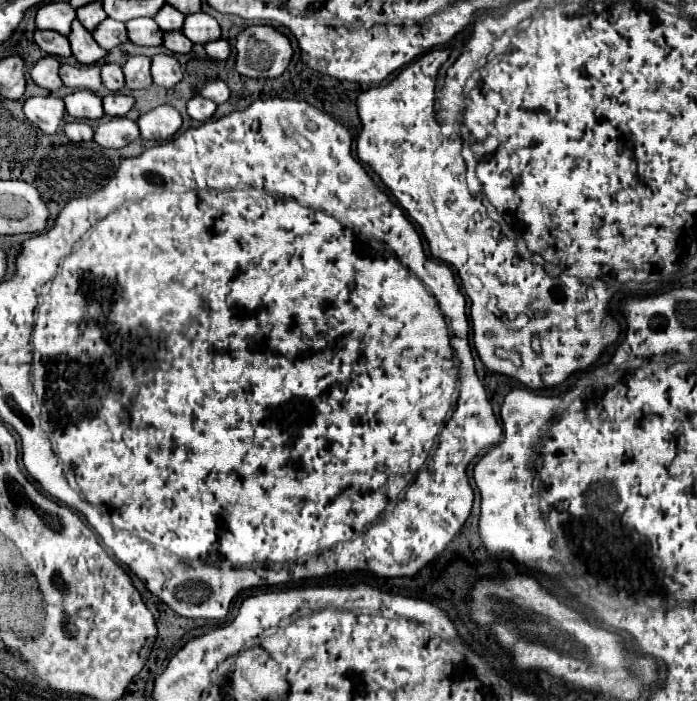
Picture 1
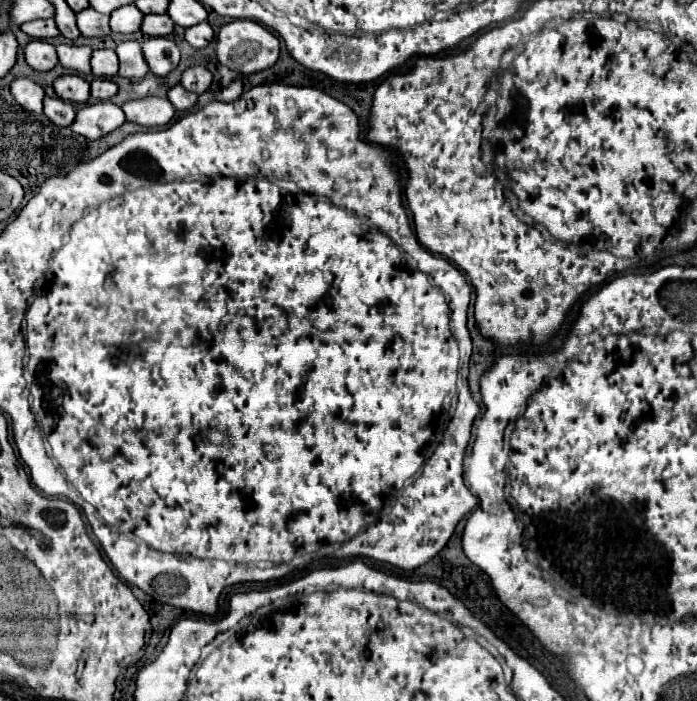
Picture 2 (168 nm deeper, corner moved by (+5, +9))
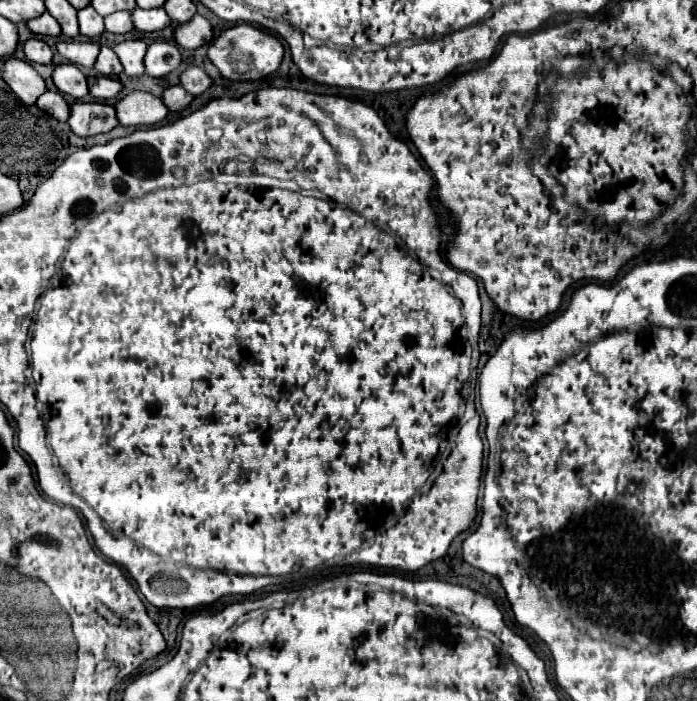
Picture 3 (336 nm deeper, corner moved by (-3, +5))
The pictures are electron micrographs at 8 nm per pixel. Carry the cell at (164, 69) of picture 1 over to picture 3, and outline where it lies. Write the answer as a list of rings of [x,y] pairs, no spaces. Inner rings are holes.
[[[153,42],[145,54],[145,72],[153,78],[163,78],[167,72],[179,68],[181,54],[169,42]]]

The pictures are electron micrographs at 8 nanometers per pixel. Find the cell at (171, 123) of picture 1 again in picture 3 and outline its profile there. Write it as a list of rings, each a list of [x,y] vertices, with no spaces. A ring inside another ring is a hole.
[[[129,92],[115,104],[115,112],[123,126],[153,126],[169,114],[161,98],[149,92]]]

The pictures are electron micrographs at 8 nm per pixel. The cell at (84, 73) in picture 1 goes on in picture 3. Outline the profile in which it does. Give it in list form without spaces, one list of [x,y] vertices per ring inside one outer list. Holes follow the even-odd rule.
[[[57,42],[57,52],[67,58],[71,64],[83,66],[83,68],[93,68],[97,52],[99,52],[99,44],[95,42]]]

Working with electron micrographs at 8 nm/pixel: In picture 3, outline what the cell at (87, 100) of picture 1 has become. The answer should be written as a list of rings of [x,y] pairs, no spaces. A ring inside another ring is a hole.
[[[59,64],[53,68],[53,84],[61,94],[69,94],[73,98],[85,98],[89,94],[85,74],[73,64]]]

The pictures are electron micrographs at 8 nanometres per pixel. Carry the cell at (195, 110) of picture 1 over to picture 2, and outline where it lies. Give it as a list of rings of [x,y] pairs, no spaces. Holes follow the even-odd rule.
[[[177,84],[177,86],[173,86],[171,90],[169,90],[169,102],[177,108],[177,110],[191,110],[195,104],[197,104],[197,94],[193,94],[193,92],[189,92],[189,90],[185,90],[181,84]]]

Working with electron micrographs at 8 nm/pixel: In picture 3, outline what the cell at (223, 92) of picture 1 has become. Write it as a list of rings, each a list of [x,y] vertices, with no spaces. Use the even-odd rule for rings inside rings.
[[[195,66],[187,68],[185,72],[181,72],[179,80],[181,80],[181,86],[183,86],[189,94],[193,94],[193,96],[203,94],[203,92],[211,86],[211,78],[205,74],[205,70],[195,68]]]

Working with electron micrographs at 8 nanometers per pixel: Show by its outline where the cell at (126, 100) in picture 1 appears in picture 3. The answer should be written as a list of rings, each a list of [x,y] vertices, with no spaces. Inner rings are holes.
[[[91,74],[87,78],[89,84],[89,96],[97,98],[97,100],[111,100],[121,92],[121,82],[109,76],[101,76],[101,74]]]

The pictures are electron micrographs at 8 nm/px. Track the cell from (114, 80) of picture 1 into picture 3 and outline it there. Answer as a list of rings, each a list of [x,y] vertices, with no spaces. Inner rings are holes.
[[[101,46],[101,52],[99,52],[97,62],[95,62],[95,70],[99,74],[105,74],[105,76],[115,76],[115,74],[123,72],[121,62],[117,60],[117,54],[109,46]]]

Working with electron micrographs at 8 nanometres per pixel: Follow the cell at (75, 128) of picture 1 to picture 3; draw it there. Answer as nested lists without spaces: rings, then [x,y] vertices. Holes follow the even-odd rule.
[[[51,90],[43,92],[43,94],[37,98],[37,106],[39,106],[43,112],[51,114],[53,118],[57,118],[59,122],[67,122],[69,104],[67,104],[67,100],[65,100],[59,92],[51,92]]]

